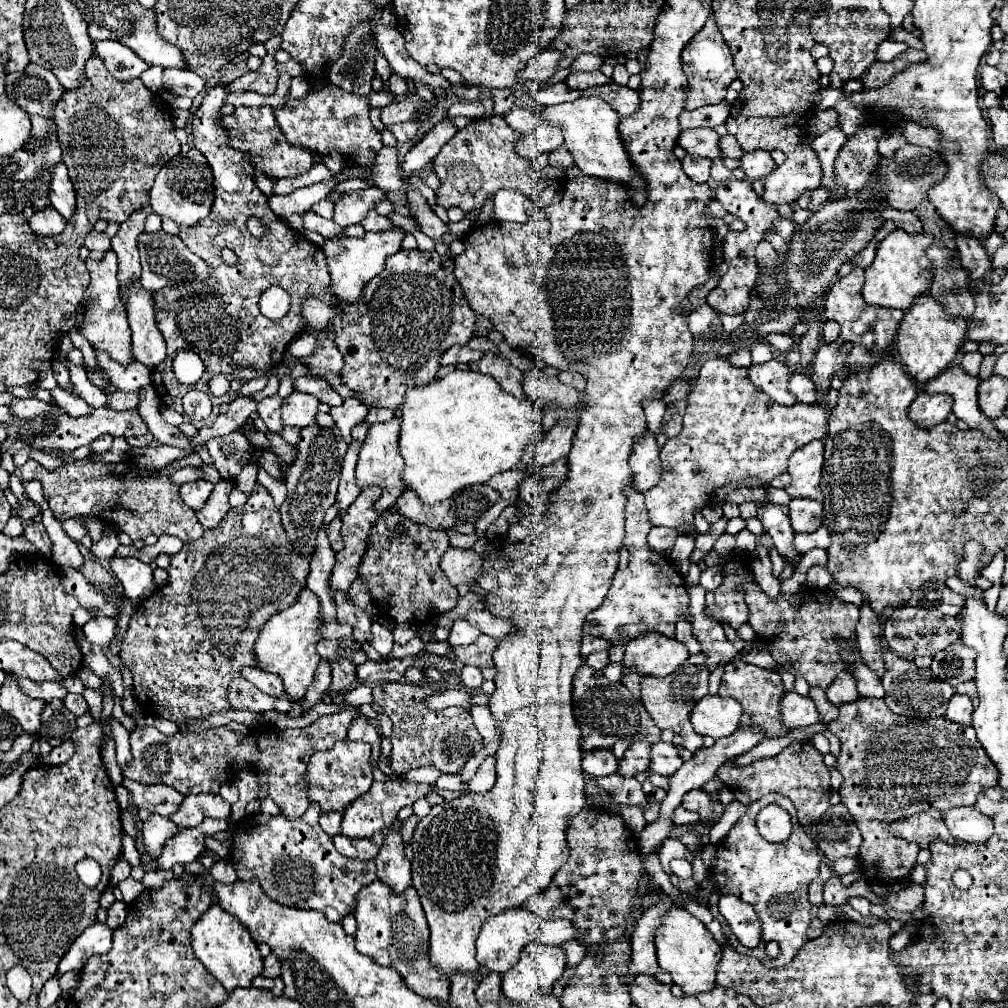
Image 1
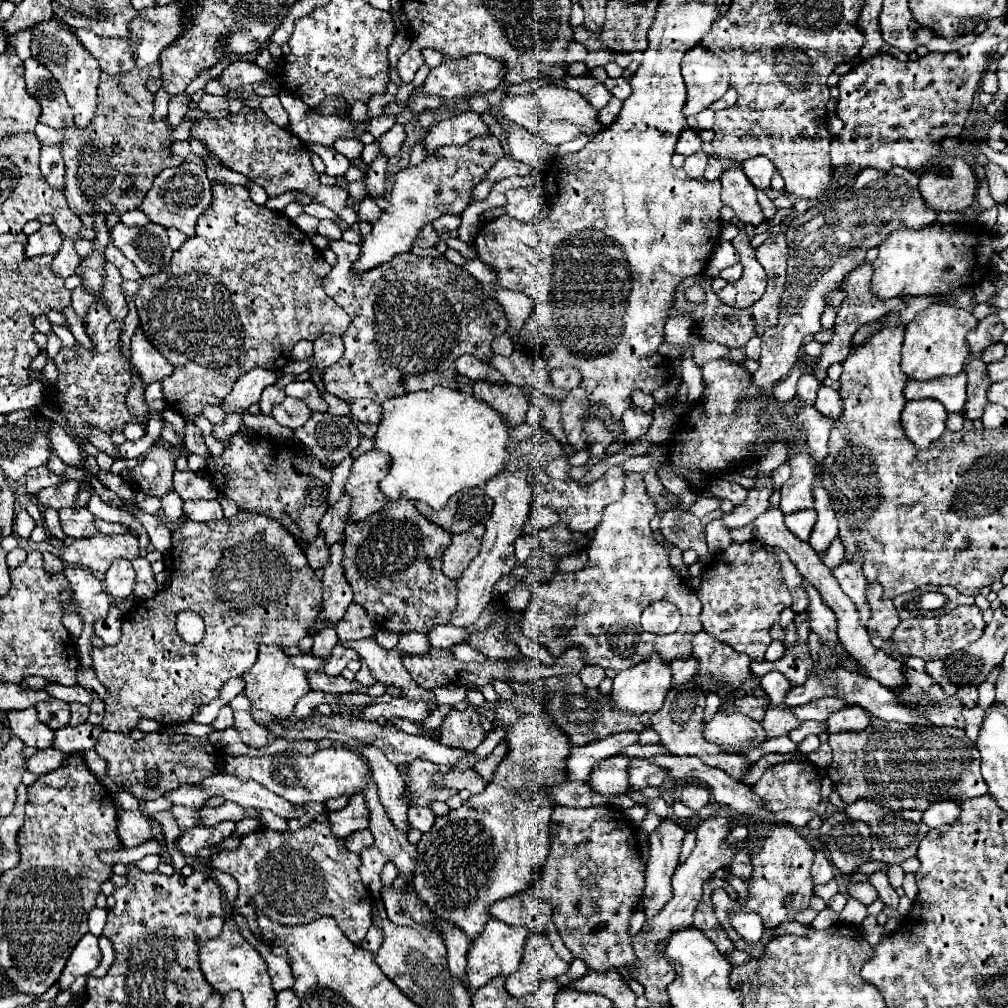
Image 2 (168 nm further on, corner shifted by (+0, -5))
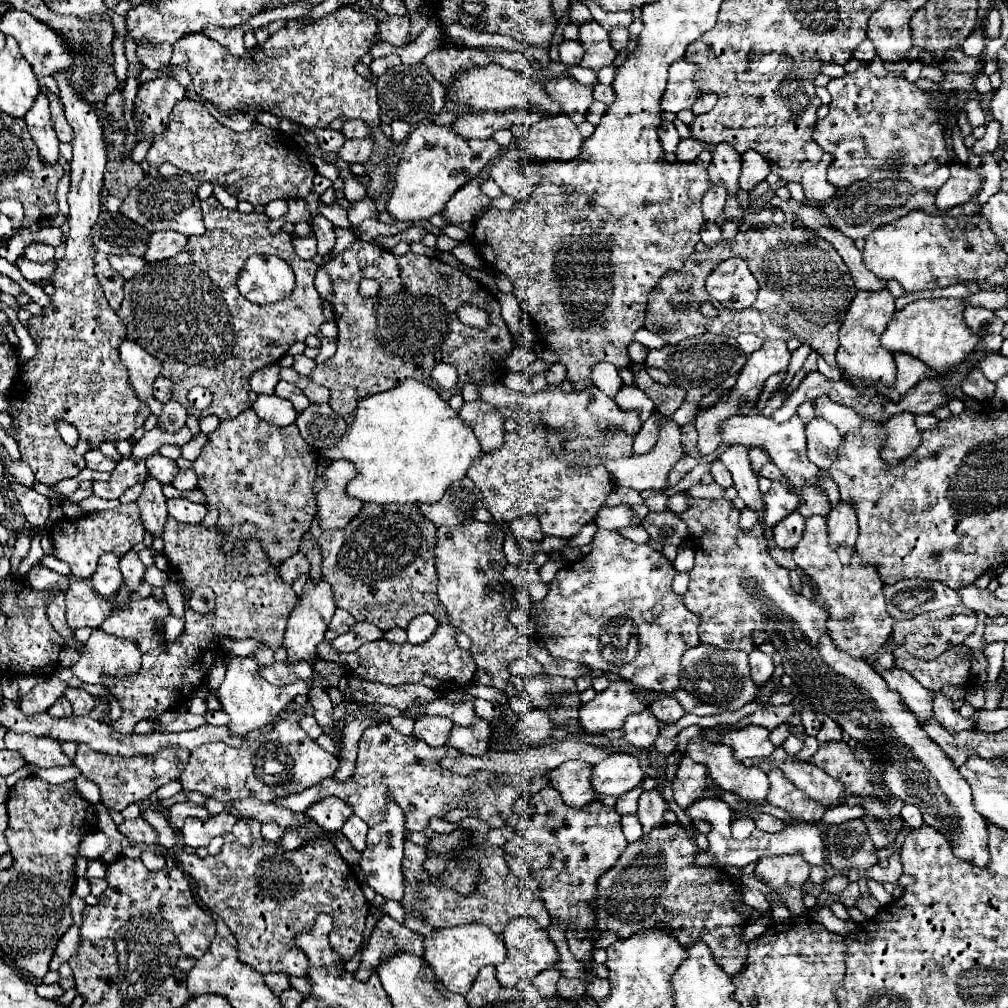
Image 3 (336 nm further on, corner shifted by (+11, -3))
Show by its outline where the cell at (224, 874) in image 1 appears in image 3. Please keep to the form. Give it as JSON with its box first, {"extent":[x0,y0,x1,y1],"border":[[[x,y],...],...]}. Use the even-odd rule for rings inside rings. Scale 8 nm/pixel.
{"extent":[263,972,289,996],"border":[[[269,972],[263,976],[265,978],[265,984],[279,996],[285,988],[289,988],[289,976],[287,974],[281,974],[281,972]]]}

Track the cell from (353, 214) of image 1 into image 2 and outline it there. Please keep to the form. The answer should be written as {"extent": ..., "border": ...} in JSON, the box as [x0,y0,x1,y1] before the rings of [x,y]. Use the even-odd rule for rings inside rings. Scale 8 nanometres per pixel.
{"extent":[316,220,342,238],"border":[[[320,220],[316,226],[316,234],[324,238],[342,238],[342,230],[332,220]]]}

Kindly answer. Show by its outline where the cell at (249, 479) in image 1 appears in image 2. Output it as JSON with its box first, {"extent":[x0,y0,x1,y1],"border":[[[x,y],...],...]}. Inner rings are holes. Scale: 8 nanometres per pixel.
{"extent":[206,432,328,544],"border":[[[236,432],[228,448],[216,456],[216,460],[208,458],[206,470],[210,472],[212,484],[220,494],[232,498],[238,504],[238,510],[246,510],[250,514],[264,514],[282,524],[282,516],[286,514],[300,530],[300,536],[306,544],[312,544],[318,536],[318,522],[324,516],[328,502],[324,500],[324,490],[318,500],[314,500],[308,490],[316,486],[314,476],[304,476],[294,468],[296,448],[294,442],[282,442],[272,438],[252,438],[242,432]]]}

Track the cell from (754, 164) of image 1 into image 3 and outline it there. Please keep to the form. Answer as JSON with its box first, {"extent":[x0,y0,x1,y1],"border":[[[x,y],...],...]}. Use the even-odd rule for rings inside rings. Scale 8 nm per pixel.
{"extent":[739,150,771,192],"border":[[[755,150],[745,152],[741,156],[741,164],[743,164],[743,168],[741,168],[741,176],[739,176],[739,186],[741,186],[741,190],[747,190],[747,192],[753,190],[757,184],[761,184],[771,172],[769,162]]]}

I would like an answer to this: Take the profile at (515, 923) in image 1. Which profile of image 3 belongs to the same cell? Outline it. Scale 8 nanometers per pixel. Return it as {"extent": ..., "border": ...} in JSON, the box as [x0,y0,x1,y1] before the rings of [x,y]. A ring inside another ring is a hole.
{"extent":[425,924,507,994],"border":[[[463,924],[455,928],[441,928],[435,930],[433,936],[425,938],[425,960],[435,970],[437,978],[451,990],[459,994],[467,994],[473,980],[477,978],[479,970],[483,966],[497,966],[505,960],[507,948],[503,944],[503,938],[483,924]]]}

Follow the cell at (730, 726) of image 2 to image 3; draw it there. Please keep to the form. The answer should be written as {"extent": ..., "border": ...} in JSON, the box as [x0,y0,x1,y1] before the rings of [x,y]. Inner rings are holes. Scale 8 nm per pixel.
{"extent":[719,726,775,760],"border":[[[761,726],[721,730],[719,740],[725,742],[727,746],[731,746],[739,760],[765,758],[775,750],[775,746],[769,740],[769,730],[765,730]]]}

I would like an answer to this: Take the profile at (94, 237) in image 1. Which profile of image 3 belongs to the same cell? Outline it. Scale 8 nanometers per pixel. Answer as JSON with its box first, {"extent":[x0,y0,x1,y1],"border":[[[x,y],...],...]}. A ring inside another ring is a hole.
{"extent":[109,256,145,280],"border":[[[109,256],[109,262],[111,262],[111,266],[125,278],[125,280],[129,280],[129,278],[133,278],[141,268],[143,268],[143,264],[145,264],[145,260],[143,258],[137,258],[137,256]]]}

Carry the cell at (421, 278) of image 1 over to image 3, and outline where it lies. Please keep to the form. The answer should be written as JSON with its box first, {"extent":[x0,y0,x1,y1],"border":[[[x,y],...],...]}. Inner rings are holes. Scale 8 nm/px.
{"extent":[309,242,513,416],"border":[[[357,242],[349,248],[345,248],[343,252],[339,252],[335,258],[327,260],[323,266],[319,266],[317,276],[315,276],[315,288],[317,288],[319,296],[333,306],[339,336],[337,336],[335,356],[325,360],[321,366],[315,366],[309,374],[309,378],[331,390],[329,406],[341,416],[353,414],[357,408],[357,402],[363,400],[365,396],[389,390],[407,378],[415,378],[415,380],[435,388],[437,392],[441,392],[441,386],[437,386],[437,382],[429,374],[431,368],[439,362],[453,364],[459,372],[459,384],[455,386],[459,390],[445,390],[445,394],[441,394],[443,400],[449,400],[453,394],[461,394],[461,388],[467,382],[503,380],[503,376],[501,376],[505,372],[503,356],[507,352],[511,352],[511,348],[513,348],[512,336],[503,330],[499,304],[493,302],[493,294],[491,292],[487,294],[485,288],[477,280],[469,278],[457,266],[445,264],[437,258],[417,256],[413,252],[407,252],[403,256],[395,256],[389,250],[379,248],[371,242]],[[441,274],[447,274],[451,280],[447,284],[439,282]],[[363,278],[373,278],[381,284],[381,290],[377,296],[365,298],[359,294],[359,282]],[[463,302],[473,302],[489,312],[491,320],[489,320],[487,330],[477,330],[477,328],[471,328],[471,326],[465,326],[459,322],[459,318],[455,316],[455,310]]]}

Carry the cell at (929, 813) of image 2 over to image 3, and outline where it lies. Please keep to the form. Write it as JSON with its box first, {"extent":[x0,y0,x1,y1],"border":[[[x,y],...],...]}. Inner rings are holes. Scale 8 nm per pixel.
{"extent":[901,804,925,828],"border":[[[905,804],[905,806],[903,806],[903,810],[901,810],[901,818],[905,820],[905,824],[907,824],[909,828],[919,828],[919,826],[925,824],[925,820],[923,820],[919,808],[913,806],[913,804]]]}

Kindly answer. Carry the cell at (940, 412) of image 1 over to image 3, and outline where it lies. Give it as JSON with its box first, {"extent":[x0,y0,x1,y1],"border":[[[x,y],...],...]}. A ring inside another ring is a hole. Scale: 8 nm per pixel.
{"extent":[881,412,921,464],"border":[[[899,412],[885,422],[887,440],[881,452],[885,462],[895,464],[915,452],[921,442],[921,430],[915,426],[915,418],[917,414],[913,412]]]}

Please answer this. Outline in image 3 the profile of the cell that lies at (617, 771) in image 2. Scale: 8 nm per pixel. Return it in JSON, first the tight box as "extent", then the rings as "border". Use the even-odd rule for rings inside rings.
{"extent":[547,760,593,808],"border":[[[573,760],[565,762],[553,772],[547,774],[553,788],[561,794],[563,802],[573,808],[583,808],[593,800],[593,784],[589,784],[589,776],[593,774],[593,766]]]}

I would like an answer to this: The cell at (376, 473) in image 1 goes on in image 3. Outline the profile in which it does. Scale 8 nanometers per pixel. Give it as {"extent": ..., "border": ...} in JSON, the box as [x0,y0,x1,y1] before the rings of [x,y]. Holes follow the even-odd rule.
{"extent":[315,460,363,530],"border":[[[335,460],[325,466],[323,476],[315,480],[317,494],[317,512],[321,516],[323,530],[345,528],[363,508],[353,496],[345,496],[345,484],[357,476],[357,470],[349,460]]]}

